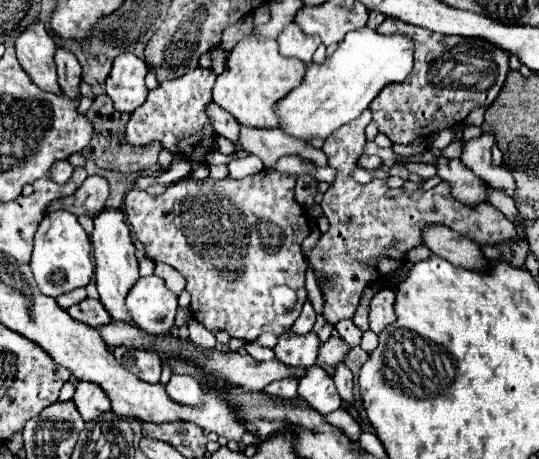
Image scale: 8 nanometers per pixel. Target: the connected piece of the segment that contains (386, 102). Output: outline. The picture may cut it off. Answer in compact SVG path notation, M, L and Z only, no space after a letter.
M386 18L378 30L382 34L396 34L404 32L412 38L416 50L414 50L414 70L410 72L408 80L402 84L388 84L376 100L372 100L372 120L378 124L378 130L386 134L392 144L412 144L416 138L430 138L440 130L452 128L460 124L474 108L478 106L490 106L498 92L504 86L506 74L508 74L508 54L500 48L494 48L492 44L484 40L472 40L464 36L446 36L438 32L428 32L426 28L418 28L412 24L402 24L396 18Z

